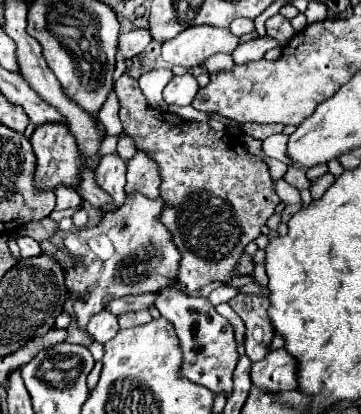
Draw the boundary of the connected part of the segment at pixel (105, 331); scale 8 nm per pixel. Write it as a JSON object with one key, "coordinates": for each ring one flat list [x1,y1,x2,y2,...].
{"coordinates":[[108,310,96,314,96,316,92,318,90,326,88,326,88,334,90,334,92,338,96,338,98,342,102,342,102,344,108,342,118,330,120,330,118,318,116,318,112,312,108,312]]}

